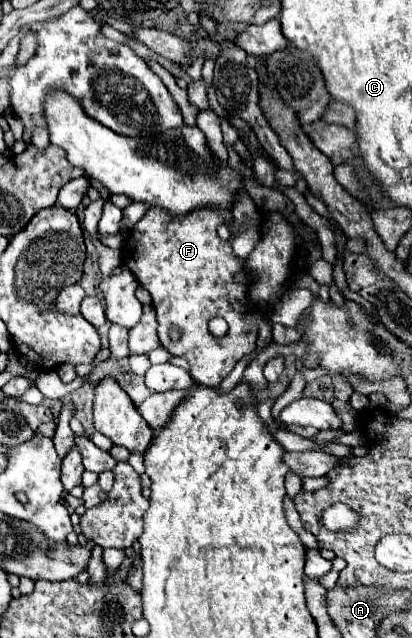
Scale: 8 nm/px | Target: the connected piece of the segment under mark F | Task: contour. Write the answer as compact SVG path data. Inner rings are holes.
M153 206L133 226L123 246L123 264L153 298L161 346L173 356L183 356L191 366L191 376L211 388L219 386L235 364L257 348L257 326L245 320L255 312L249 300L251 272L245 260L235 256L231 242L223 242L217 236L219 224L223 224L223 218L215 210L195 210L195 214L171 218L171 214L163 214L163 210ZM215 316L225 318L229 324L225 338L215 338L209 332L207 324ZM173 328L179 330L177 340L169 334Z

